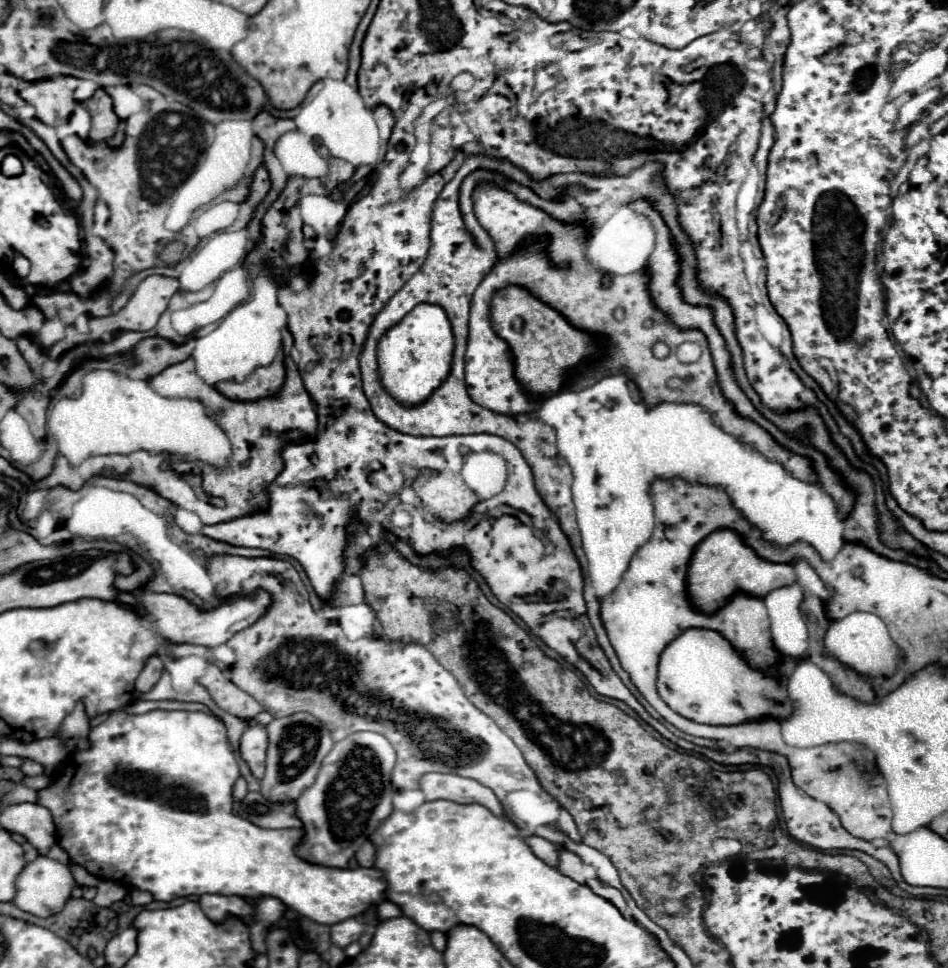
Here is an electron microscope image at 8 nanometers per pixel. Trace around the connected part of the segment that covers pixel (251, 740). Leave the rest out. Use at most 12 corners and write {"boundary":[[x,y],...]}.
{"boundary":[[251,726],[241,736],[241,756],[251,772],[265,774],[267,730]]}

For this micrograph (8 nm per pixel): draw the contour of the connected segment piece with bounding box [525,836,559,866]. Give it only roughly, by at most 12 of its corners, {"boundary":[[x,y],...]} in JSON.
{"boundary":[[539,836],[525,842],[543,862],[557,866],[557,848]]}

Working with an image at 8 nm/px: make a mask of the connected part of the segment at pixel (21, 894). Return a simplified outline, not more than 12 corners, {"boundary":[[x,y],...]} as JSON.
{"boundary":[[47,856],[15,880],[15,904],[35,916],[57,914],[75,878]]}

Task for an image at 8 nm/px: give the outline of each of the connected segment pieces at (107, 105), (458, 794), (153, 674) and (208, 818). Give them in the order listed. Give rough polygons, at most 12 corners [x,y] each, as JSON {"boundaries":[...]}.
{"boundaries":[[[95,90],[81,106],[91,114],[93,142],[109,138],[119,124],[111,96]],[[431,772],[419,780],[425,800],[481,804],[499,818],[499,798],[477,780]],[[149,656],[135,688],[149,692],[163,672],[163,660]],[[113,712],[37,804],[101,880],[275,896],[319,924],[377,868],[233,812],[205,712]]]}

